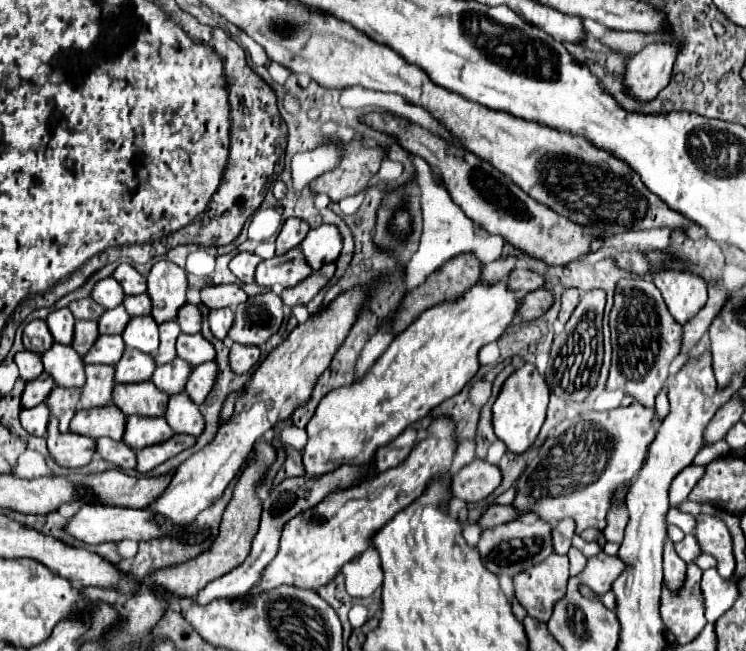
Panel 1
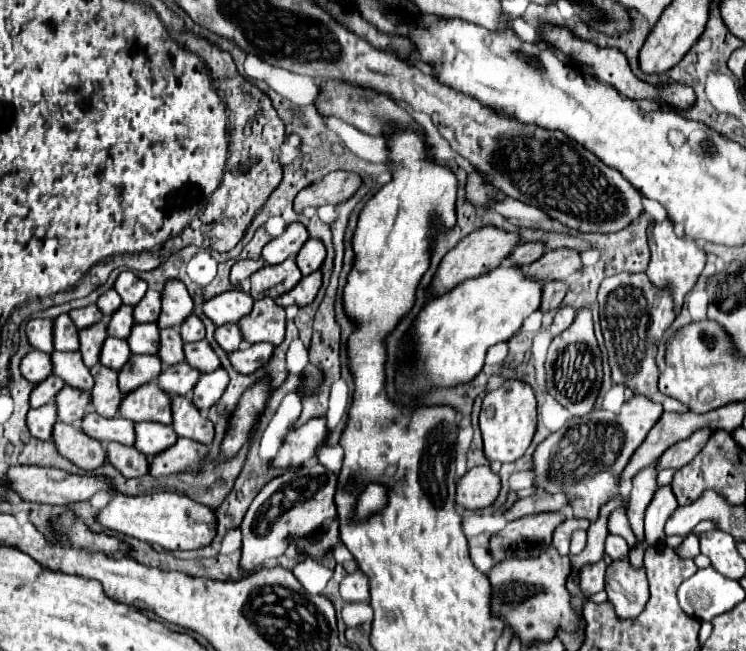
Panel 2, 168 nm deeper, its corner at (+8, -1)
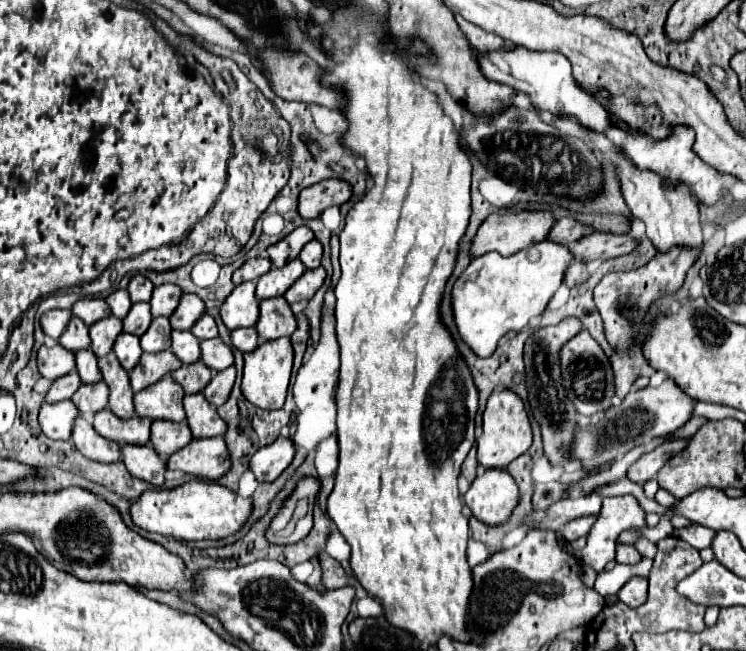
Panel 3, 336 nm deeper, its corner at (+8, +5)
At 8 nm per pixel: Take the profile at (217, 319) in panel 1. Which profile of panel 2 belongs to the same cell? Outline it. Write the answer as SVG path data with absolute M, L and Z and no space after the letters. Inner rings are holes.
M222 325L222 327L216 327L214 329L214 339L216 339L216 343L226 353L232 353L232 351L240 349L240 343L242 343L242 335L240 335L238 325Z

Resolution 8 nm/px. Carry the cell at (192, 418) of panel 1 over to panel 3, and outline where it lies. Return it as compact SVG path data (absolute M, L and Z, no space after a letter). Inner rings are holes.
M202 393L186 395L184 397L184 409L188 415L186 421L188 421L192 435L196 439L224 435L224 431L226 431L224 419L220 419L220 415L216 413L216 407L212 409L212 405L208 403L208 399L204 399Z

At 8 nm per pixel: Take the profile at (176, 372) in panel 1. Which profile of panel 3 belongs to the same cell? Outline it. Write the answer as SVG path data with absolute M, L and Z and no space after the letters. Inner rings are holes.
M196 361L190 365L182 365L172 373L172 377L184 387L186 393L202 393L212 379L212 369L204 367L202 361Z

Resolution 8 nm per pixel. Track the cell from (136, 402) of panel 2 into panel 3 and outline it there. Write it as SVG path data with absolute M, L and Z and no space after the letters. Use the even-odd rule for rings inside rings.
M168 375L146 387L144 391L134 395L136 415L150 419L168 419L168 421L184 421L184 389Z

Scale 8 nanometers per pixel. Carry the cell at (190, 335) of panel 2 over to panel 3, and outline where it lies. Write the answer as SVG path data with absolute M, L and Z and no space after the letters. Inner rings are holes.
M206 313L198 319L198 323L190 329L200 341L204 339L212 339L212 337L218 337L218 327L216 327L216 321Z

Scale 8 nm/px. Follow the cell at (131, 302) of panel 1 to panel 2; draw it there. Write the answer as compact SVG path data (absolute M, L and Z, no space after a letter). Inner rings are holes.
M148 289L144 299L134 307L134 321L150 323L150 321L156 321L158 315L160 315L160 291Z

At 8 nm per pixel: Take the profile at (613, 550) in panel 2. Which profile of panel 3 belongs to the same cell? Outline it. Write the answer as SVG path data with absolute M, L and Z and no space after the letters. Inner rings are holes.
M622 543L616 547L616 563L636 565L636 563L640 563L640 559L642 559L642 555L640 555L634 547L630 547L630 545L622 545Z

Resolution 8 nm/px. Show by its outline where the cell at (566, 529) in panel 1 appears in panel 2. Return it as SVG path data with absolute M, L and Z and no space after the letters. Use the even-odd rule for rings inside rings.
M566 519L564 523L560 523L560 525L556 527L556 531L554 531L554 547L558 549L560 555L568 555L570 535L572 535L572 531L576 531L576 529L580 529L580 527L588 529L586 521L582 523L580 519Z

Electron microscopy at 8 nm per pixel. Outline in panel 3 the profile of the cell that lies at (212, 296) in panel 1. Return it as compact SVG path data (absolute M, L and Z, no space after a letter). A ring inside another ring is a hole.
M246 281L242 285L238 285L232 295L224 301L224 305L220 307L220 315L224 325L232 331L238 327L254 327L258 323L260 317L260 303L254 295L256 291L256 283Z

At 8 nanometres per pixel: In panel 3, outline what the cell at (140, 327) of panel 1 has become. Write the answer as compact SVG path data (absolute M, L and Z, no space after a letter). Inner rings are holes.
M156 317L152 321L152 327L140 337L142 349L146 353L160 353L164 349L170 349L170 345L172 345L170 333L172 333L170 321L166 317Z

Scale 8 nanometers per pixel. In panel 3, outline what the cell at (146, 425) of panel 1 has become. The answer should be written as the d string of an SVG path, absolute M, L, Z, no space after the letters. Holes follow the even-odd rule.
M154 421L150 443L162 459L168 459L172 453L184 449L192 441L192 431L188 431L188 423L172 423L172 421Z

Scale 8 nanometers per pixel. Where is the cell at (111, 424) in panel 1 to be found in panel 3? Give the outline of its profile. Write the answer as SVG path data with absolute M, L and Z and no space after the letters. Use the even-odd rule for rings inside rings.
M102 409L94 417L94 429L116 441L116 443L132 443L132 445L144 445L150 441L150 425L152 419L144 417L130 417L130 419L120 419L116 417L110 409Z

